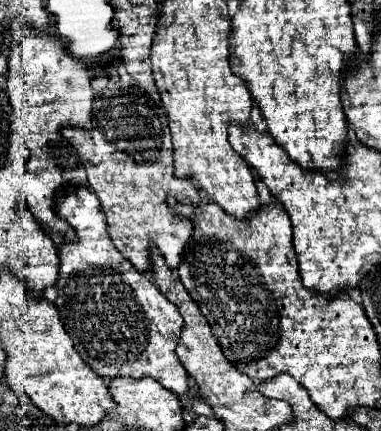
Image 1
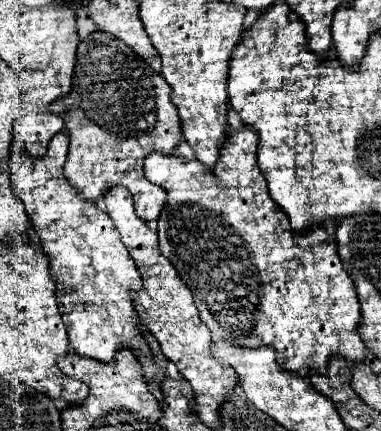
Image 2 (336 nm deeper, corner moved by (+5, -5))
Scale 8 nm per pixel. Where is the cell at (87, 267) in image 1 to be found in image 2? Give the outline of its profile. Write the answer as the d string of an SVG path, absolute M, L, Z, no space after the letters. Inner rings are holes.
M59 132L51 138L47 154L41 158L31 158L25 148L23 142L15 138L13 142L13 154L11 154L11 178L13 178L13 192L17 198L23 200L25 210L33 222L35 232L39 234L41 240L41 248L49 258L49 272L57 284L57 302L59 302L59 310L63 310L63 322L67 326L69 332L69 344L71 350L79 356L85 358L95 358L99 362L113 362L115 354L121 348L129 348L131 352L141 352L145 356L151 354L151 348L145 340L145 336L141 334L139 328L139 316L133 308L133 294L139 292L143 288L143 280L141 274L137 272L137 266L133 262L133 258L129 256L129 252L123 248L121 240L119 240L119 232L113 228L111 218L107 216L107 212L99 210L99 206L93 204L85 204L85 200L81 200L81 196L77 196L77 192L73 192L73 188L69 186L69 182L63 176L63 166L67 160L67 134Z

